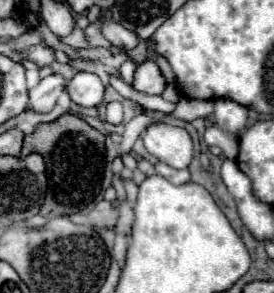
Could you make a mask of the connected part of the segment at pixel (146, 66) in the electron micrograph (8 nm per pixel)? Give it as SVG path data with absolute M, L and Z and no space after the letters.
M146 59L142 63L142 67L138 69L138 75L136 75L132 87L146 95L162 95L162 91L166 87L166 79L160 73L158 65L152 59Z

